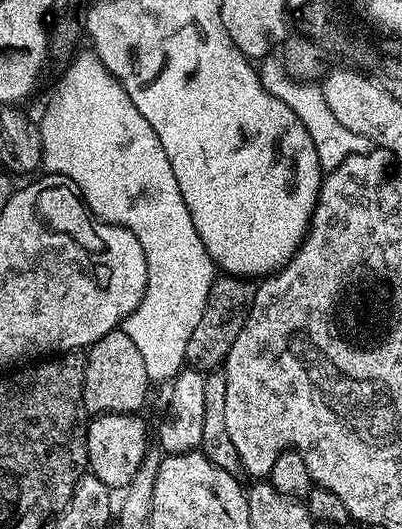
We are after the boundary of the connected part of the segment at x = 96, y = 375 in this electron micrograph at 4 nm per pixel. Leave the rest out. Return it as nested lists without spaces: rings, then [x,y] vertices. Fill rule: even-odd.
[[[121,329],[110,331],[88,348],[85,357],[84,405],[91,416],[141,412],[152,384],[144,365],[144,357],[140,357],[140,349],[136,349],[132,337],[128,337]]]

